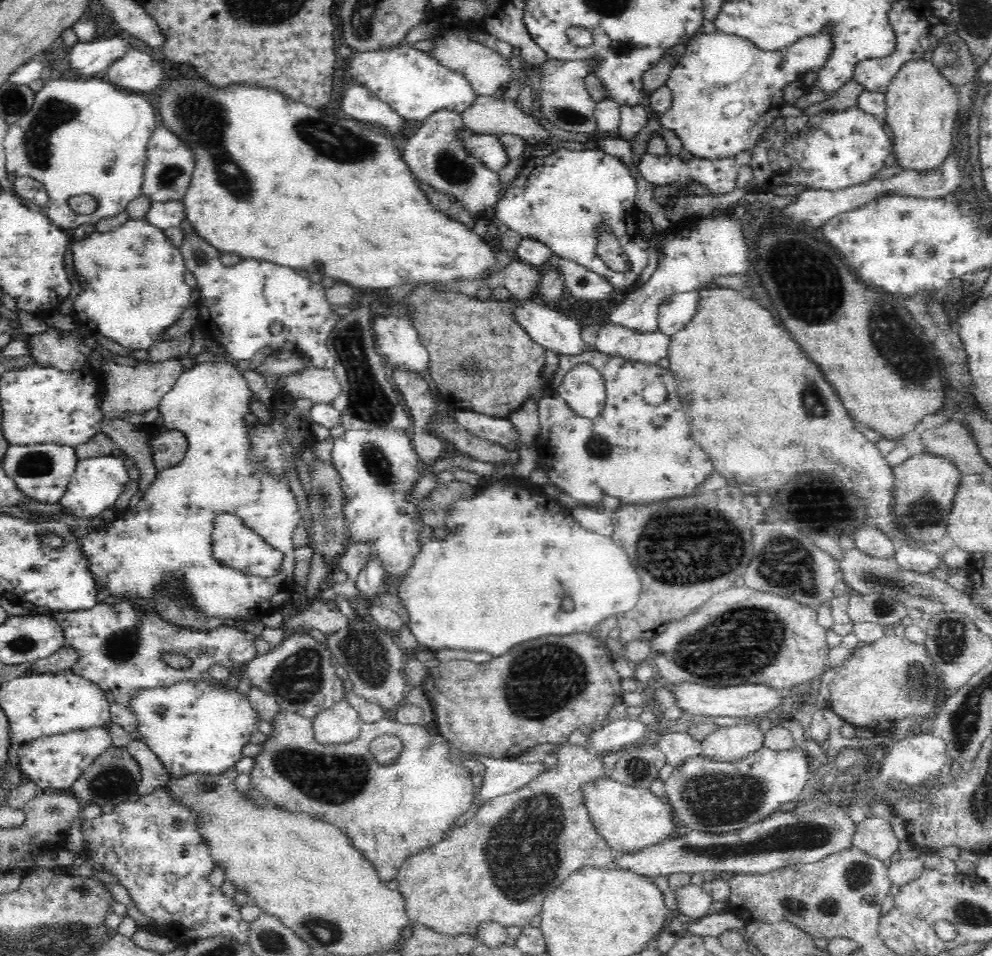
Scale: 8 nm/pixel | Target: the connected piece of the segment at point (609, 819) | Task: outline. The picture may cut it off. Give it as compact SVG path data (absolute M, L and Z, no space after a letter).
M605 775L584 784L582 796L592 823L611 849L630 854L676 836L679 825L673 817L672 807L649 788L628 786Z

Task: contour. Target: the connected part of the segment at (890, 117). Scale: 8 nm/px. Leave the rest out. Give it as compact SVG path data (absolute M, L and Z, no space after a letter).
M929 57L905 62L885 93L885 122L894 134L897 164L905 169L933 171L948 156L959 109L957 89L936 69Z

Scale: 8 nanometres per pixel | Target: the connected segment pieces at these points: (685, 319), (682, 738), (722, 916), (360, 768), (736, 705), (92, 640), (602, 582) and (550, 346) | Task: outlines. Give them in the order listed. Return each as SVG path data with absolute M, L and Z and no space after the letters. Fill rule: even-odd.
M700 290L670 294L658 308L659 330L672 337L694 318L700 304Z
M672 732L659 738L658 748L667 757L667 764L676 768L689 759L703 755L701 741L684 732Z
M732 912L710 913L697 920L691 920L685 926L684 933L697 934L698 936L717 936L726 931L744 929L747 922Z
M281 708L280 712L278 712L278 718L274 718L274 722L271 723L274 730L272 730L272 732L267 736L268 740L261 744L262 752L254 758L256 764L254 764L252 770L249 772L249 778L251 778L251 791L265 797L268 800L268 803L273 806L279 806L286 810L304 812L305 814L314 817L314 819L318 818L318 821L331 823L332 825L342 829L344 834L351 840L351 845L354 846L356 850L360 850L364 858L367 858L372 862L379 874L379 877L384 883L395 878L400 867L404 864L404 861L406 861L407 858L418 854L421 849L432 846L446 838L446 833L451 829L454 829L456 820L462 816L468 808L470 808L472 800L475 797L474 784L472 783L472 772L470 772L466 766L463 766L463 764L457 761L456 756L451 758L449 750L450 746L447 740L444 739L444 736L436 733L435 731L431 731L426 726L422 727L420 725L398 723L392 715L387 715L379 722L364 724L360 731L360 736L356 738L356 741L340 745L324 745L314 739L313 720L305 718L300 714L296 714L296 712L291 712L290 710ZM382 734L393 734L400 738L400 741L403 743L403 750L400 752L399 758L396 758L394 763L390 765L379 764L370 751L371 742L374 741L376 737L382 736Z
M692 682L669 686L677 699L677 706L690 716L713 717L771 717L776 709L782 707L782 693L770 686L701 686Z
M128 600L107 601L95 604L88 610L51 611L53 617L64 629L64 644L72 646L80 655L78 662L72 666L72 673L86 678L98 686L110 702L111 721L118 724L124 731L132 733L139 731L138 716L133 714L131 703L134 696L145 689L167 688L178 682L202 680L202 672L208 672L214 664L226 666L229 672L243 671L244 667L256 658L254 640L259 636L252 635L237 626L219 626L206 632L194 632L183 626L178 626L164 620L158 613L144 609L136 611ZM164 654L184 654L192 660L187 668L173 668L163 659Z
M510 476L506 480L498 481L490 486L478 485L477 490L470 496L470 498L460 498L456 500L446 518L444 518L444 526L447 527L447 534L443 540L432 539L429 542L420 546L420 552L416 554L410 570L406 572L406 576L401 581L398 588L398 596L409 616L409 629L412 634L416 635L422 645L422 649L432 649L434 651L443 648L450 648L454 650L466 650L472 652L488 652L493 657L502 656L506 654L510 648L514 648L520 642L532 640L532 638L540 638L546 634L570 634L570 632L586 632L598 628L598 625L605 618L616 616L617 614L630 610L636 606L640 593L642 592L641 578L636 574L636 570L632 568L626 552L620 548L612 537L603 534L598 534L586 530L580 525L569 510L558 501L548 496L540 486L536 486L526 480L521 480L515 476ZM564 596L571 597L572 610L564 610L562 608L562 598Z
M534 300L520 301L514 315L529 338L548 350L570 356L587 351L578 320L556 308Z

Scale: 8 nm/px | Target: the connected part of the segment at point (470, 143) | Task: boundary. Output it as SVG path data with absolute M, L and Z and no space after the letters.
M474 133L462 138L462 143L468 156L472 155L494 172L500 172L511 161L498 135Z

